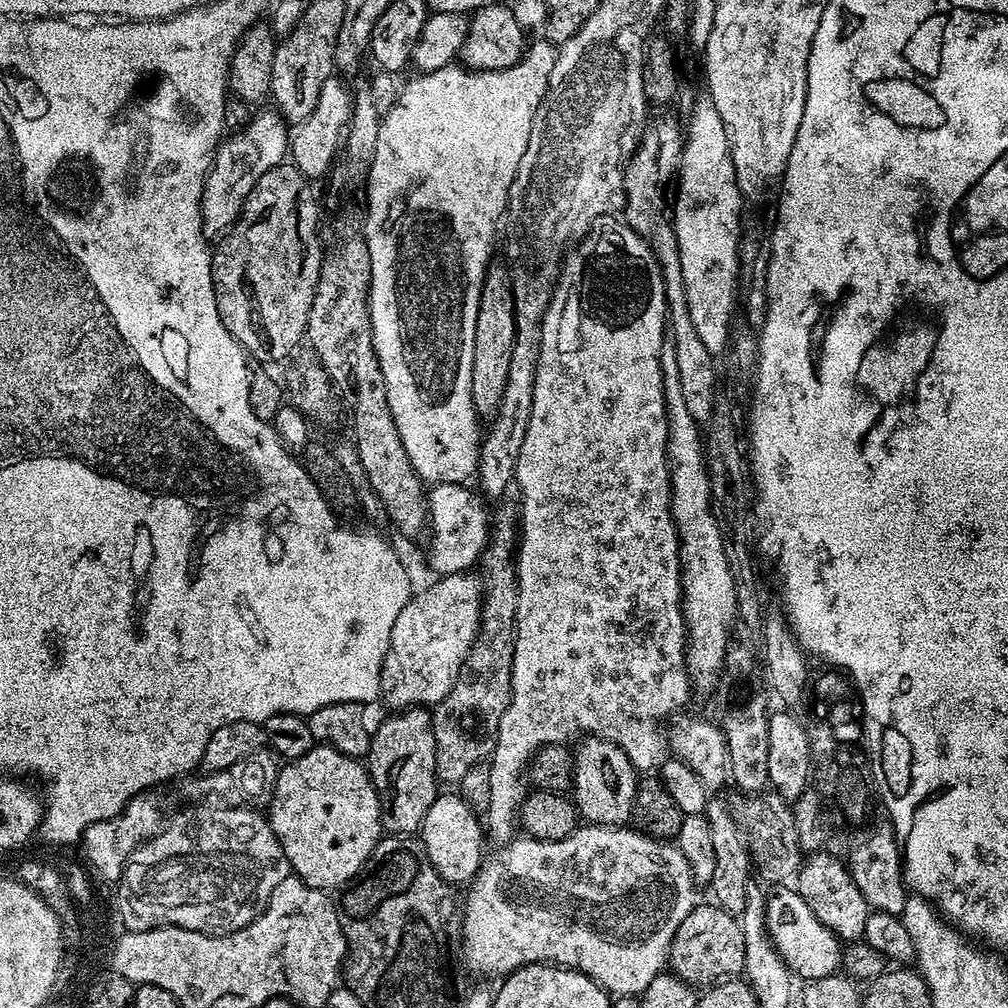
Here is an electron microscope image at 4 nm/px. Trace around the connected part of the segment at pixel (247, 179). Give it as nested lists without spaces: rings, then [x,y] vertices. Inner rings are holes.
[[[271,111],[258,113],[241,132],[221,139],[200,199],[200,221],[205,237],[223,237],[240,217],[240,212],[244,209],[244,199],[250,194],[250,190],[254,190],[258,178],[262,178],[266,170],[285,163],[290,152],[290,128],[279,111]]]

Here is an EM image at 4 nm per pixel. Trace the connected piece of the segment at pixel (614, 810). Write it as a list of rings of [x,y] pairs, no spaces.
[[[588,736],[579,741],[580,749],[576,752],[576,773],[572,776],[572,784],[576,787],[574,803],[577,813],[585,816],[588,824],[602,824],[605,826],[624,826],[632,819],[632,806],[636,803],[636,785],[638,773],[630,762],[630,758],[614,742],[602,740],[598,736]]]

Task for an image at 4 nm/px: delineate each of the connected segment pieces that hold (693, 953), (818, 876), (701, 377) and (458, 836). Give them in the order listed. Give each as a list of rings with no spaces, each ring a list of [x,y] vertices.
[[[697,903],[682,918],[682,926],[674,934],[674,942],[668,951],[668,964],[672,975],[693,986],[715,986],[743,973],[746,946],[742,942],[739,919],[733,913],[722,910],[715,903]]]
[[[817,851],[805,857],[796,875],[796,889],[814,916],[844,942],[863,939],[866,918],[870,911],[868,903],[858,890],[848,872],[847,865],[825,851]]]
[[[664,120],[661,124],[649,123],[640,146],[632,154],[624,173],[623,219],[631,231],[637,232],[648,243],[652,259],[660,268],[664,283],[666,321],[675,329],[675,353],[678,354],[679,381],[682,382],[683,399],[690,415],[700,426],[712,419],[718,399],[716,393],[716,364],[714,353],[706,350],[706,342],[698,338],[694,322],[690,322],[690,308],[686,302],[686,278],[682,278],[682,258],[678,254],[678,238],[672,229],[670,204],[664,201],[668,183],[673,183],[682,159],[682,124]]]
[[[458,794],[437,795],[430,810],[426,810],[426,818],[420,823],[418,839],[423,844],[434,870],[438,870],[441,878],[453,886],[467,885],[475,878],[486,852],[486,832],[482,827],[481,817]]]

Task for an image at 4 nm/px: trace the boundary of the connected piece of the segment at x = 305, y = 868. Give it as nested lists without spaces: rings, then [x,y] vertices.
[[[323,746],[311,748],[302,758],[287,761],[277,771],[276,789],[266,809],[266,819],[284,848],[289,869],[311,888],[321,890],[339,889],[355,880],[382,839],[380,799],[367,767],[357,757]]]

